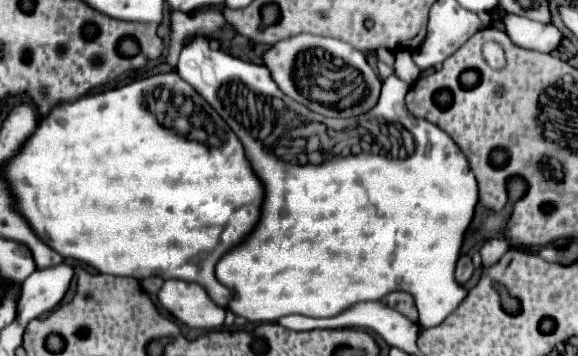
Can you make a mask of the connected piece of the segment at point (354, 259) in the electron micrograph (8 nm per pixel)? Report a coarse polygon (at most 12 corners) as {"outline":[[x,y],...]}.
{"outline":[[184,45],[260,223],[216,265],[248,321],[466,299],[462,149],[406,109],[334,119]]}

